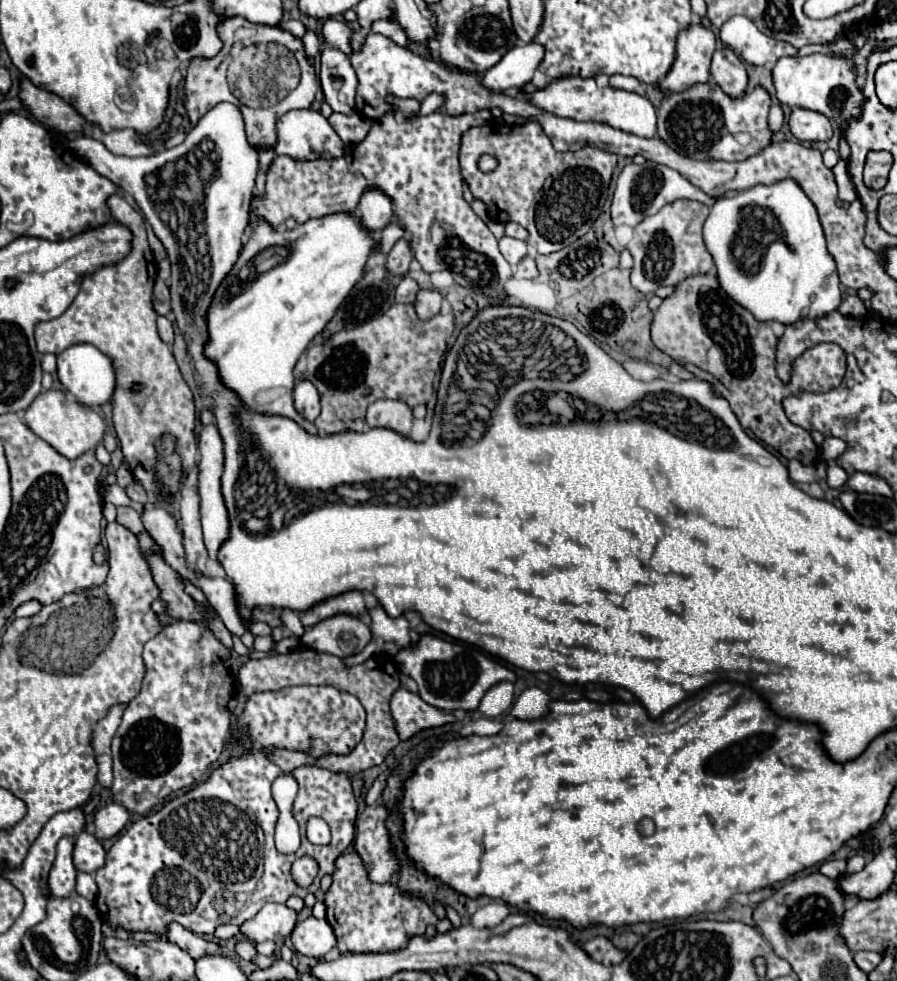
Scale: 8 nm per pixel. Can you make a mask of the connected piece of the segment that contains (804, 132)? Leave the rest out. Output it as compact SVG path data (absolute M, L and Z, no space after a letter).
M793 108L789 128L801 142L829 142L833 136L831 122L823 114L805 108Z

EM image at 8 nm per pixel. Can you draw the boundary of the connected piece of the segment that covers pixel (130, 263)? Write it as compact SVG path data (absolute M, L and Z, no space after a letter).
M111 194L107 198L113 222L127 226L133 234L131 252L117 264L101 266L83 278L79 294L73 304L59 316L35 326L37 350L41 354L61 354L65 348L87 342L97 346L113 362L117 374L117 386L113 392L113 426L121 442L125 460L131 468L143 466L153 476L155 466L155 440L169 432L177 436L179 454L183 458L185 472L195 466L197 438L195 438L195 406L189 386L185 384L177 362L167 344L157 336L157 314L151 306L151 288L155 282L155 258L147 244L147 232L143 216L133 210L121 196Z

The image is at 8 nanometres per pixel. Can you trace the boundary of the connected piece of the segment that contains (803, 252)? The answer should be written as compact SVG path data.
M793 178L773 184L757 184L749 190L737 192L735 196L717 200L703 226L703 238L715 260L721 288L757 320L793 324L801 318L819 318L837 310L843 300L837 268L827 252L817 208Z

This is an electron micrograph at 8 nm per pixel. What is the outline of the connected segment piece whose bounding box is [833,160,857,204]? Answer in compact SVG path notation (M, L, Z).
M839 160L839 164L833 168L835 172L835 180L837 180L837 186L839 186L839 200L841 202L855 202L857 200L857 192L855 192L855 186L847 174L847 164L843 160Z

